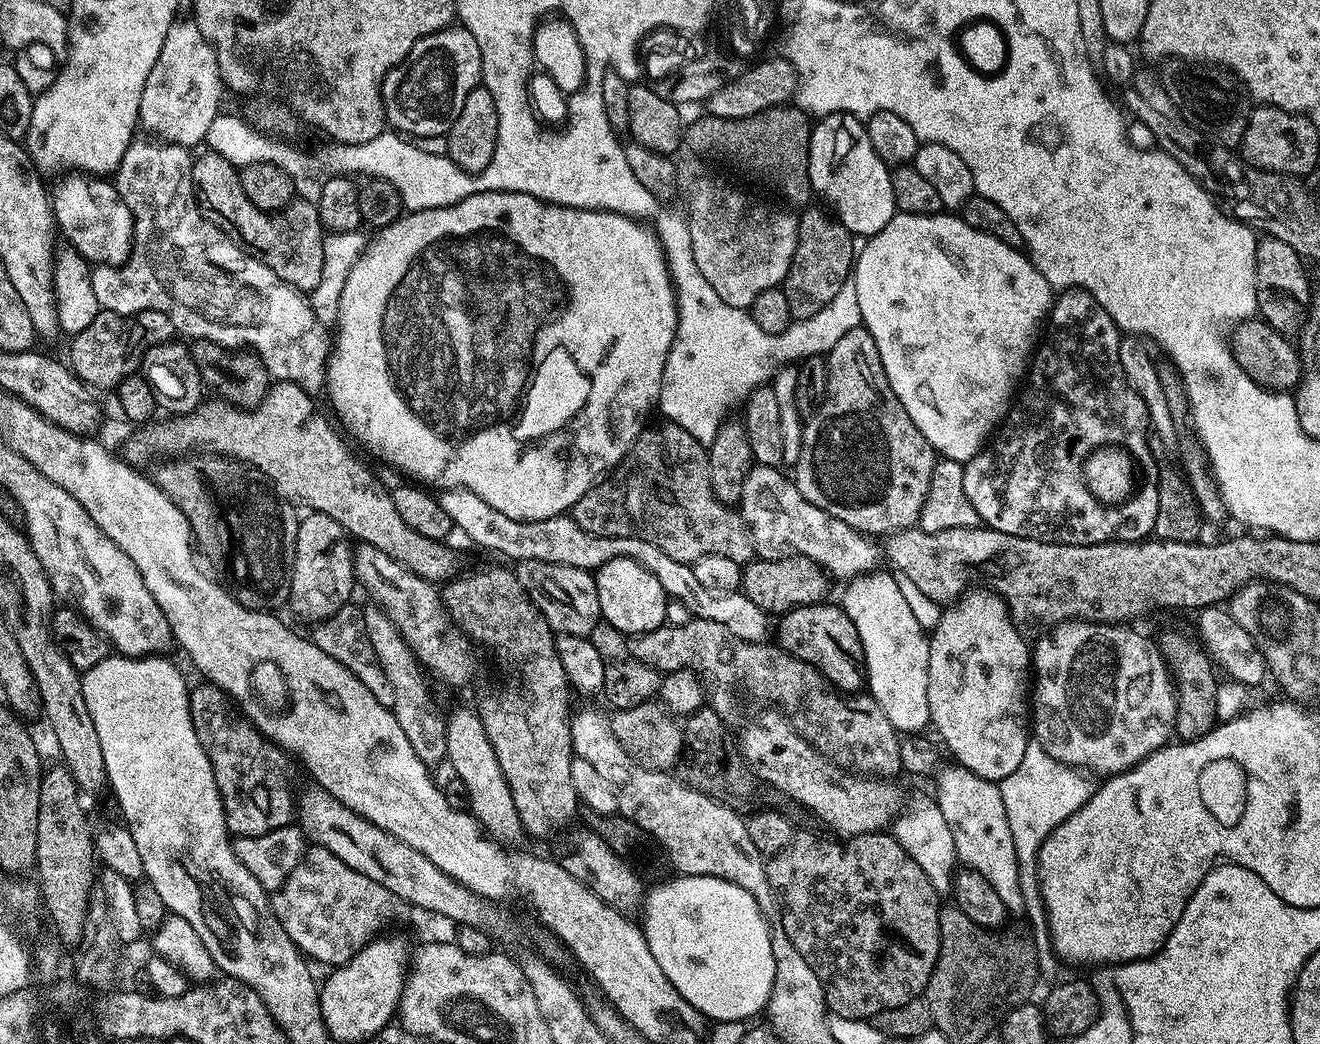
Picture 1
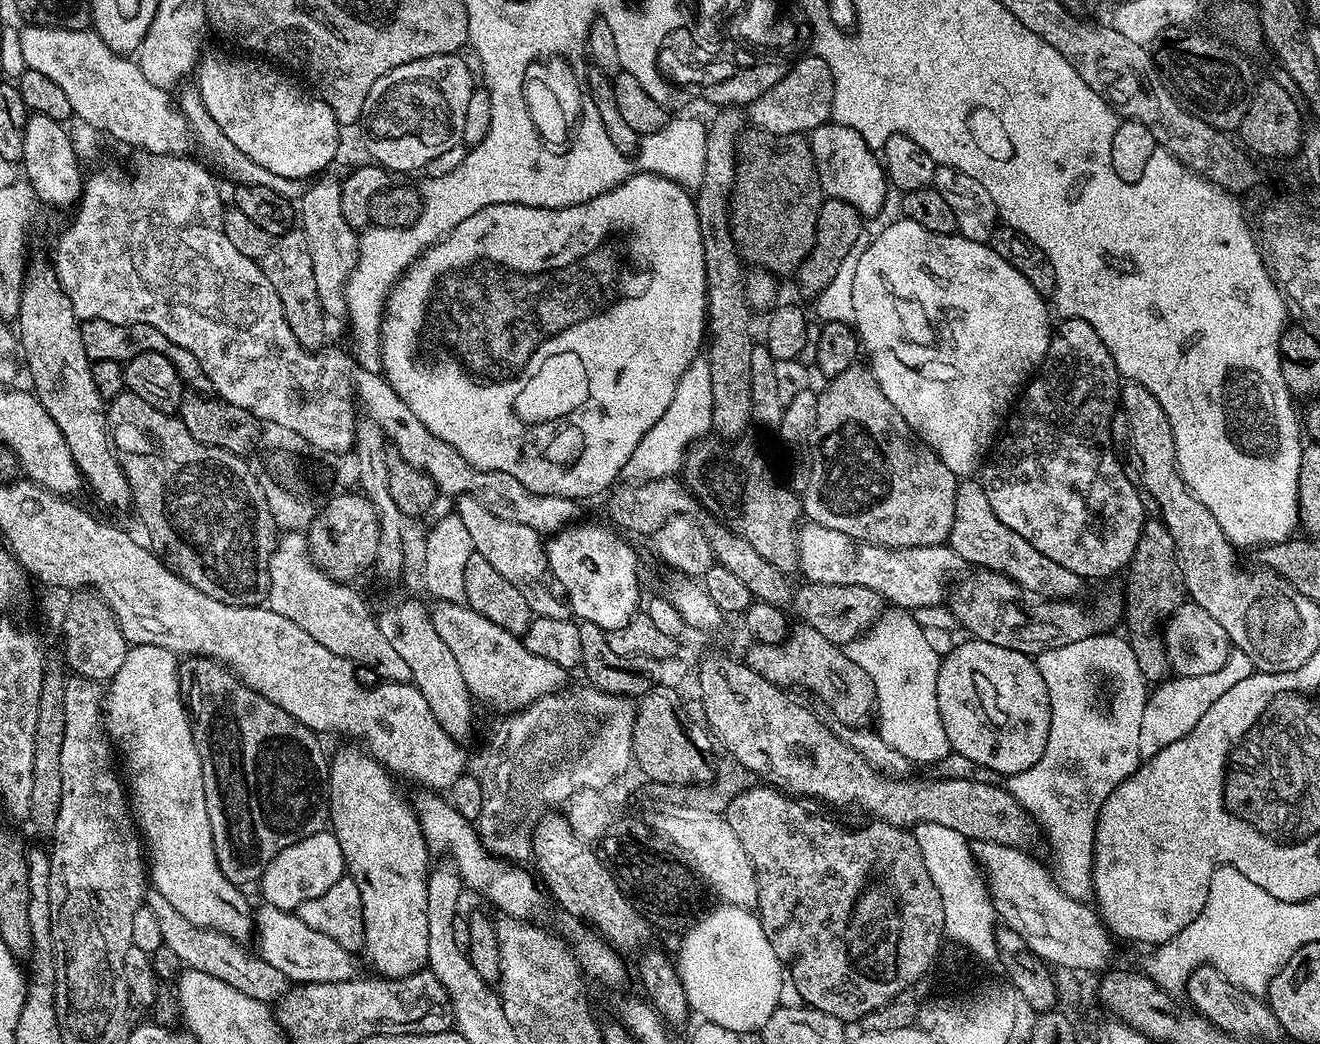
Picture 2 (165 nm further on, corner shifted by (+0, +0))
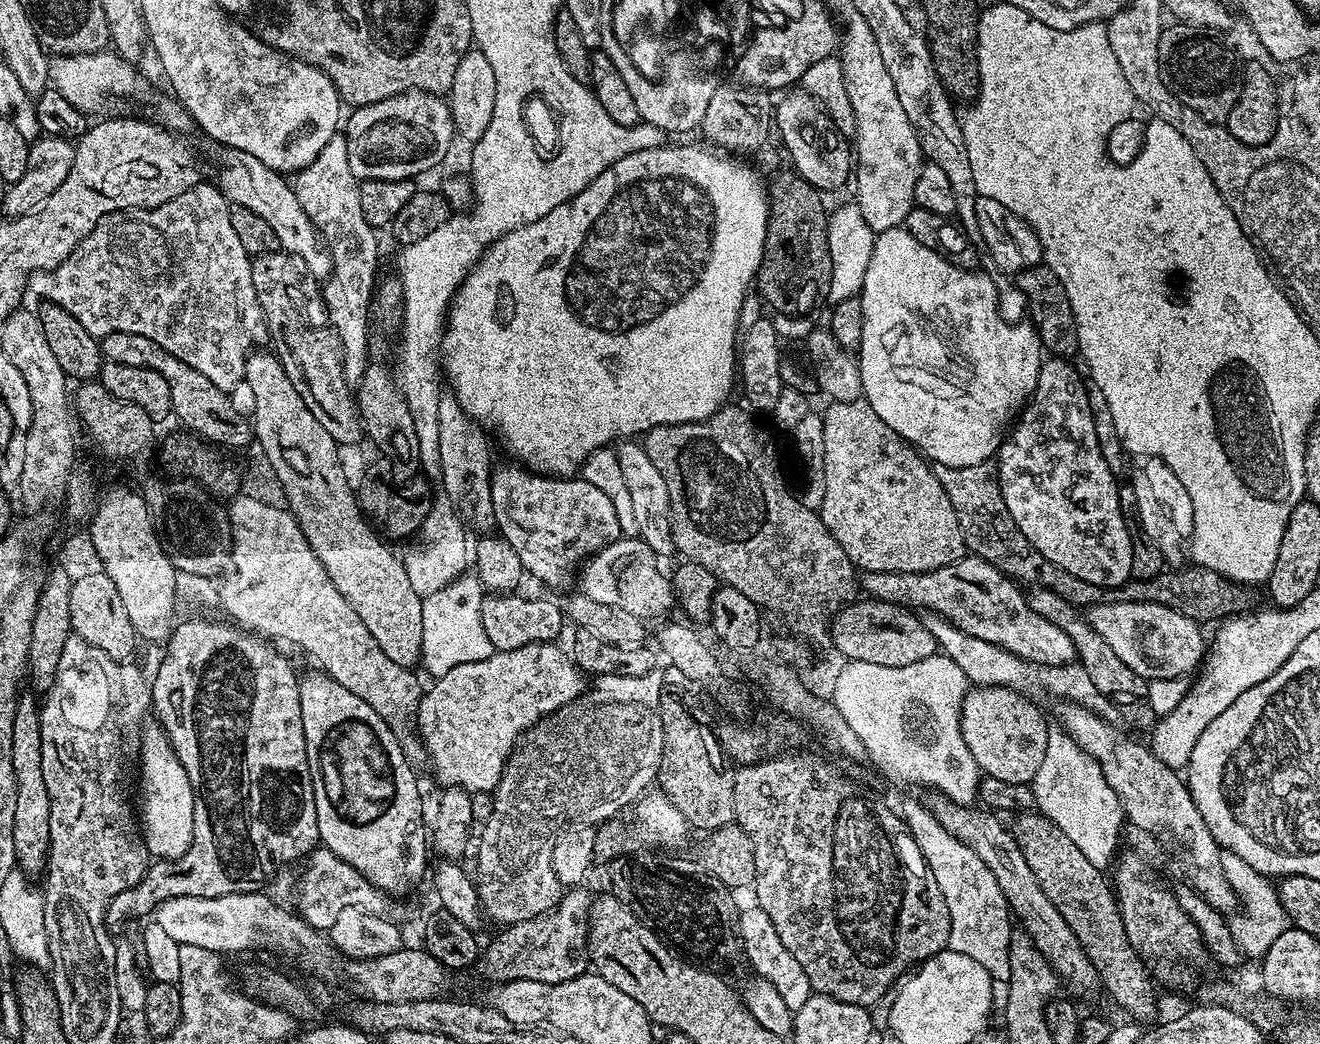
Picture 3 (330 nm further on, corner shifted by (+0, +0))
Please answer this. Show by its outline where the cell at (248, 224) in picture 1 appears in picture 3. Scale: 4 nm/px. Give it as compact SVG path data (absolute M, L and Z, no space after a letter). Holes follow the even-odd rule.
M267 252L252 260L254 294L268 328L271 351L282 370L286 370L286 378L294 382L294 390L302 394L302 402L336 445L356 444L364 436L364 425L360 423L353 389L344 377L340 339L331 327L312 328L308 321L308 308L304 305L304 280L308 279L306 262L289 252Z

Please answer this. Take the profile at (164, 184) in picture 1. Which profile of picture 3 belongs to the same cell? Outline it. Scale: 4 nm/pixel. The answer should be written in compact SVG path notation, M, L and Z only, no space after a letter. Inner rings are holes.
M212 182L195 184L193 188L186 190L186 194L178 194L178 198L157 208L130 208L126 212L106 214L100 219L98 226L94 226L94 230L90 230L87 238L57 268L43 273L39 280L41 297L62 306L62 310L70 310L70 314L74 318L78 318L78 322L82 322L82 326L86 326L86 330L90 330L92 336L99 338L111 332L142 334L142 338L150 338L150 342L162 346L162 350L174 354L174 358L186 362L186 366L194 366L194 370L198 370L198 374L206 374L206 378L210 378L210 382L214 382L214 386L225 390L232 390L236 383L239 385L243 381L245 360L248 359L253 349L268 340L268 328L264 324L264 315L260 309L258 298L254 294L252 260L247 250L242 246L242 242L238 242L238 234L234 234L234 226L230 226L230 205L227 198Z

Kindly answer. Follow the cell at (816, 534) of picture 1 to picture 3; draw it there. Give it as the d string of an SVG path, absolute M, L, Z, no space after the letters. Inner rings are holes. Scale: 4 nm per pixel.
M965 554L961 560L955 560L953 564L929 572L869 572L863 577L862 588L863 591L864 588L868 591L865 593L873 600L903 605L909 610L925 608L923 610L925 613L938 615L948 620L958 630L974 634L974 638L982 638L982 642L990 642L1029 665L1054 667L1070 664L1076 660L1074 642L1070 642L1066 632L1058 630L1058 626L1046 622L1046 618L1030 610L1028 597L1021 591L1016 581L1002 575L994 565L980 556Z

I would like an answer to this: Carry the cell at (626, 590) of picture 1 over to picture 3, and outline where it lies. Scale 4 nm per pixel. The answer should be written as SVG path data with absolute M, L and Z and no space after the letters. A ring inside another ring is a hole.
M507 463L501 468L493 467L490 472L492 519L499 536L514 546L514 554L518 554L518 562L522 562L529 577L532 575L544 584L556 584L566 579L572 571L573 575L589 556L621 539L618 514L614 514L614 505L606 494L602 494L602 490L598 490L598 486L590 486L590 482L583 478L541 476L539 472L529 472L519 463Z

